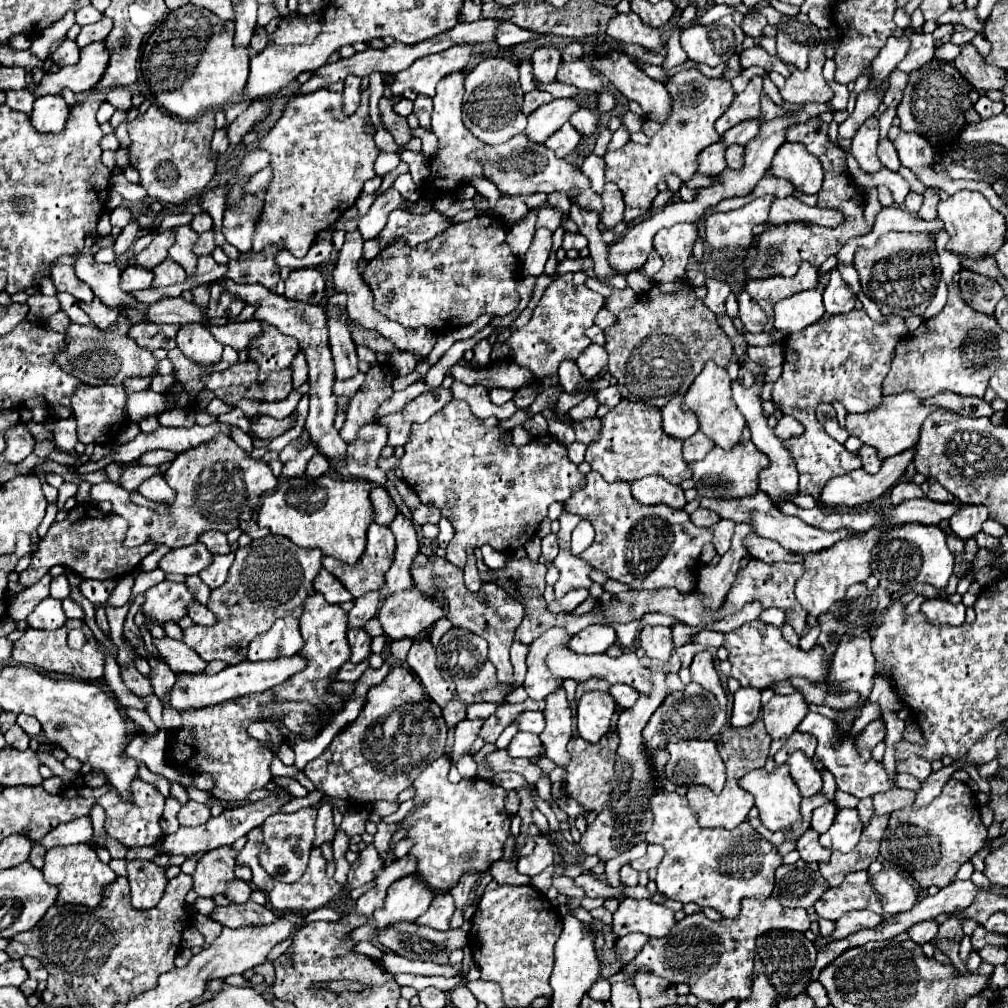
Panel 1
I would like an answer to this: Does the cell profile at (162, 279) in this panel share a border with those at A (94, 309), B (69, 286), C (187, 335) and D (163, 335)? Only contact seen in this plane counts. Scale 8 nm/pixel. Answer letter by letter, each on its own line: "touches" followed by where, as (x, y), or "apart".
A: apart
B: apart
C: apart
D: apart

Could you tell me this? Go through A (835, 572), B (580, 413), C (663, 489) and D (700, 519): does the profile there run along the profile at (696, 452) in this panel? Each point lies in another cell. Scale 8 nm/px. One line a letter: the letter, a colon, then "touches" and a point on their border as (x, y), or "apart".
A: apart
B: apart
C: apart
D: apart

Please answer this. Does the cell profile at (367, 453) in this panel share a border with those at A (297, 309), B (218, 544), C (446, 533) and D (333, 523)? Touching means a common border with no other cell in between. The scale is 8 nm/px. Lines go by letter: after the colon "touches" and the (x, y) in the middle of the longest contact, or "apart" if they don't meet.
A: touches (346, 459)
B: apart
C: apart
D: touches (358, 478)

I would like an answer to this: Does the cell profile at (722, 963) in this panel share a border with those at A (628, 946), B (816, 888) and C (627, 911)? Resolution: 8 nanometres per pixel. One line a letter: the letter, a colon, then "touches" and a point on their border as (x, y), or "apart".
A: touches (636, 955)
B: touches (786, 906)
C: touches (665, 936)

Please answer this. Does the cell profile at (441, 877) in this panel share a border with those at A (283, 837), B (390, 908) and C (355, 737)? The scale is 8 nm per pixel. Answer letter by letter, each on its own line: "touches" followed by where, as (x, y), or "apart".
A: apart
B: touches (428, 886)
C: touches (426, 767)

